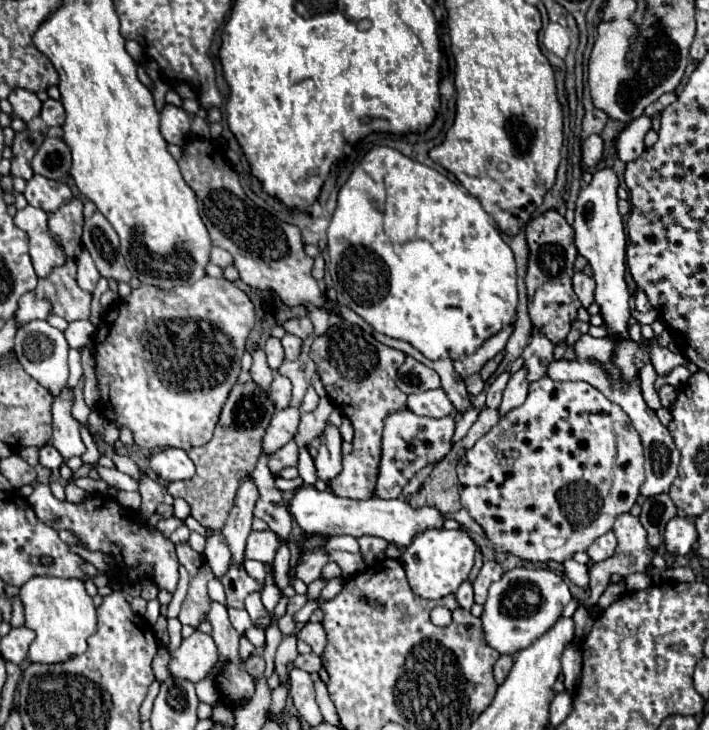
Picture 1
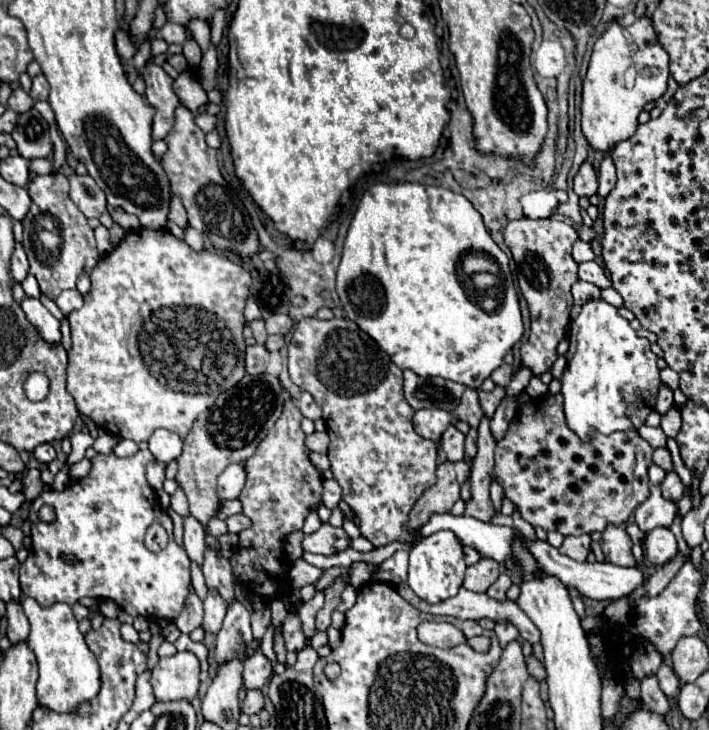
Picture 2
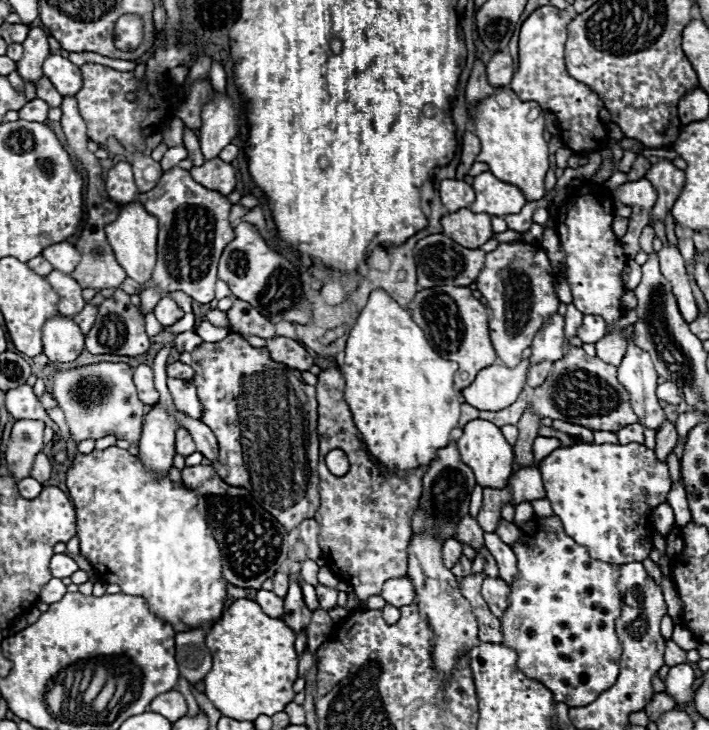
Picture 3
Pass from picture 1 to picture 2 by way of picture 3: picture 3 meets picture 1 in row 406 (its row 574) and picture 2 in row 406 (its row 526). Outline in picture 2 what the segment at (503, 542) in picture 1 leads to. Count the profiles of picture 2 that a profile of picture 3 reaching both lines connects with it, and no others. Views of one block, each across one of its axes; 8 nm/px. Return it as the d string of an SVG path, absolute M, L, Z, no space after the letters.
M556 394L528 400L516 412L506 436L498 440L492 478L532 526L556 530L564 536L580 536L628 520L632 510L648 496L646 470L650 462L652 446L636 430L610 436L596 432L582 444L562 416L562 394Z

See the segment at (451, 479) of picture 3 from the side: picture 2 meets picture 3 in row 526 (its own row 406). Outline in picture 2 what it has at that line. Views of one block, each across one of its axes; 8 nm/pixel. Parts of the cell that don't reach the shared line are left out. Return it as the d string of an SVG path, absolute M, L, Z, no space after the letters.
M404 372L404 396L414 408L440 408L452 412L466 390L464 384L446 378L422 378L412 372Z

